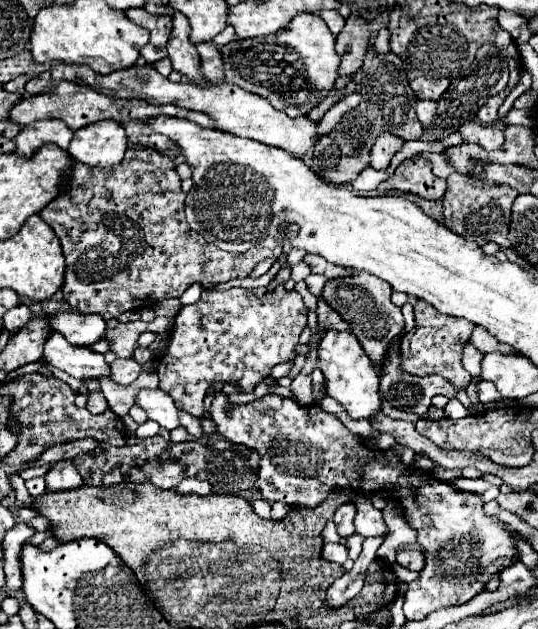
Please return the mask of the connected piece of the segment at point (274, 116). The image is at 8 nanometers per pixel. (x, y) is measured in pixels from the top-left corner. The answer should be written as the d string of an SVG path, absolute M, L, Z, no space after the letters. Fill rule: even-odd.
M59 64L51 72L43 72L41 76L31 78L25 86L25 92L29 96L51 92L51 88L55 88L63 80L83 84L87 88L103 92L105 96L127 98L127 100L139 96L139 100L145 100L149 104L159 104L159 106L175 104L175 106L181 106L181 108L187 108L193 112L203 112L213 120L215 128L221 132L231 132L231 134L241 136L241 138L251 138L251 140L257 140L257 142L263 142L263 144L269 144L275 148L283 148L295 156L305 154L319 140L315 136L319 124L311 122L307 116L289 118L285 112L271 108L271 104L267 100L263 100L251 92L245 92L243 88L239 88L235 84L215 84L211 88L201 88L193 82L171 82L169 78L161 76L153 66L133 66L127 70L117 70L117 72L111 72L107 76L101 76L101 74L93 72L89 66Z

